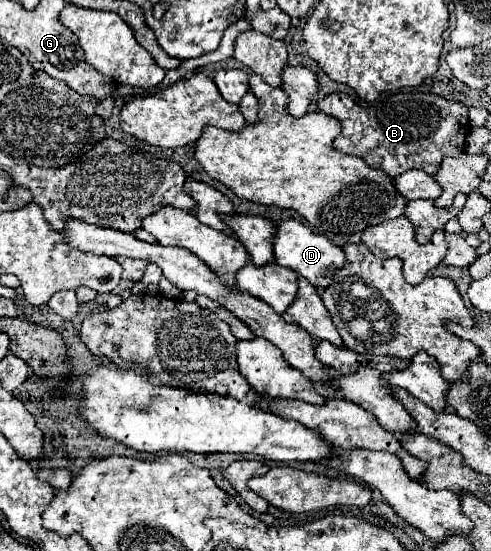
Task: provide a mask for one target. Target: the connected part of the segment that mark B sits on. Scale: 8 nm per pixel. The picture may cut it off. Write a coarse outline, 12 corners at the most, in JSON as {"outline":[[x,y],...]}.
{"outline":[[417,89],[331,93],[335,149],[397,177],[463,153],[469,107]]}

